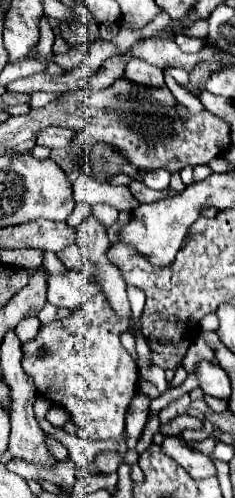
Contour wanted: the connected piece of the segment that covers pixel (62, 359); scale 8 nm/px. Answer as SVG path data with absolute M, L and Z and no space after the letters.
M98 291L80 309L76 309L72 317L62 321L52 321L40 327L36 337L22 345L22 353L24 353L22 367L28 373L28 377L32 377L36 391L70 411L70 415L78 425L78 435L82 439L88 441L114 439L118 443L116 449L118 455L124 455L128 451L126 441L122 439L124 415L128 411L130 399L136 393L136 383L138 383L138 367L130 357L130 353L120 343L120 333L126 329L128 329L128 319L118 319L112 313L112 309L108 309L108 301L104 293Z

